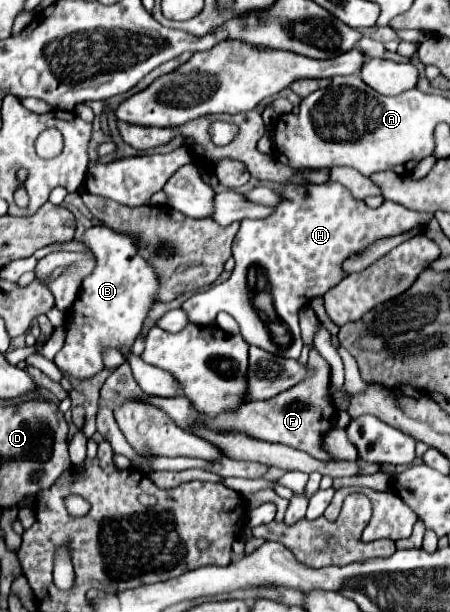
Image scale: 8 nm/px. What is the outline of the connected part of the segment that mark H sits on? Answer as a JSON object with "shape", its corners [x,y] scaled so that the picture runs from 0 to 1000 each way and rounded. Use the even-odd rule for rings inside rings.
{"shape":[[[640,299],[622,319],[629,322],[624,358],[616,348],[593,358],[540,358],[518,394],[522,440],[513,453],[491,466],[433,479],[407,495],[407,505],[433,531],[460,531],[487,508],[504,508],[531,528],[536,547],[553,564],[571,564],[607,580],[664,587],[673,557],[660,508],[682,498],[696,482],[731,475],[767,453],[758,443],[762,423],[847,387],[944,368],[958,351],[936,351],[878,328],[856,328],[847,338],[824,342],[807,328],[780,322],[780,315],[753,299]],[[558,436],[580,436],[589,443],[611,518],[584,521],[562,498],[562,482],[549,466]]]}

